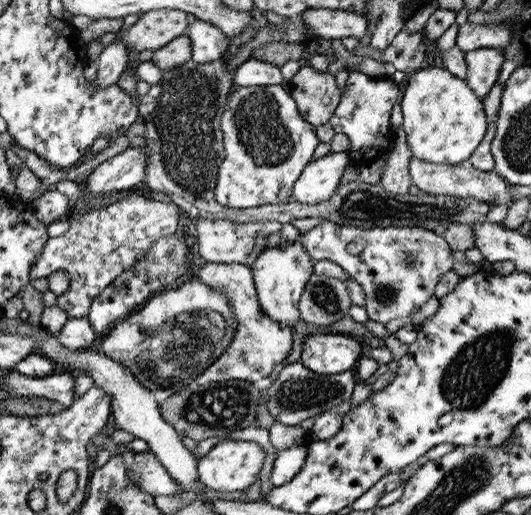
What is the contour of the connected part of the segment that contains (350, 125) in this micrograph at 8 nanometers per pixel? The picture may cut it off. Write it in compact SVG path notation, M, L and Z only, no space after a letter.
M357 71L348 73L339 102L327 122L336 133L343 133L349 139L346 152L350 163L366 167L391 147L392 128L388 119L399 95L398 83L392 82L391 76L368 76Z

